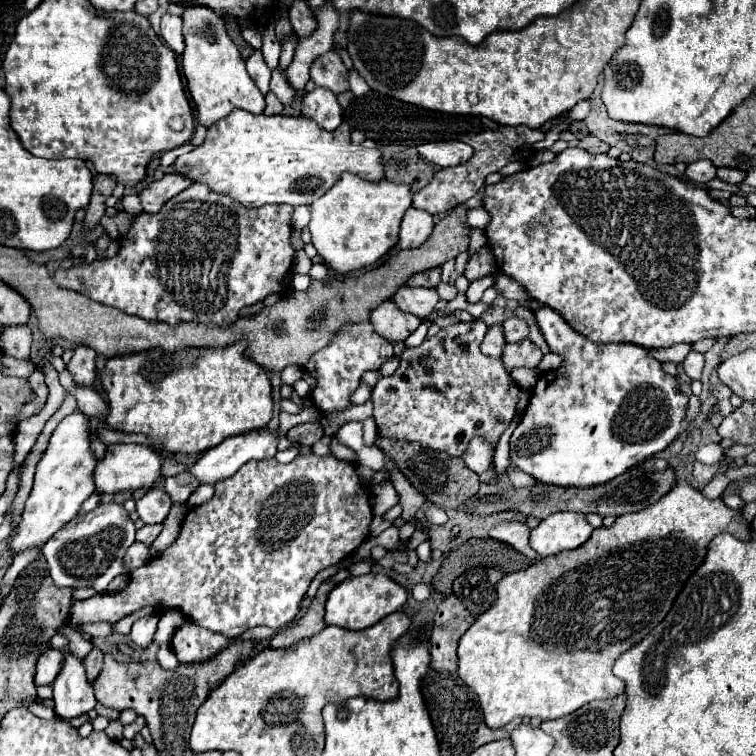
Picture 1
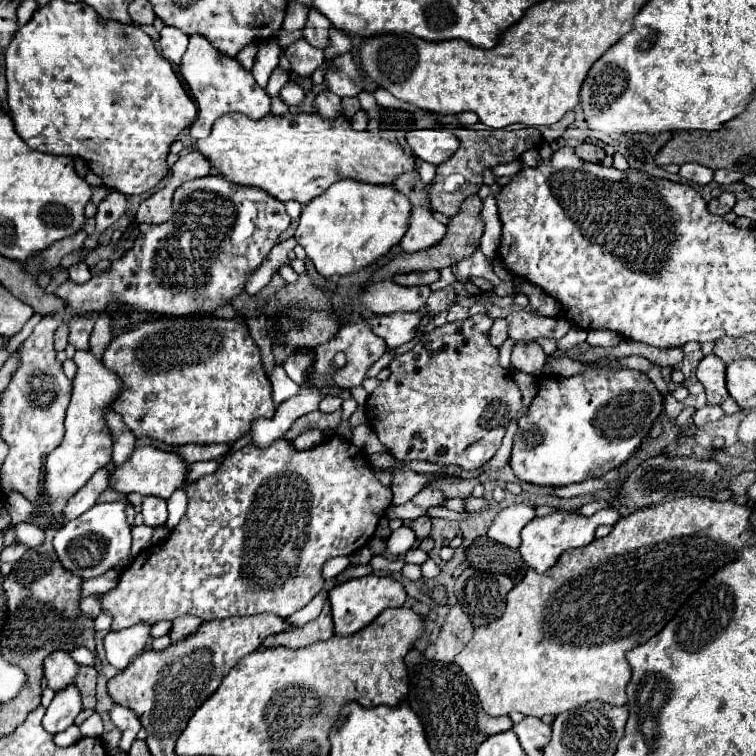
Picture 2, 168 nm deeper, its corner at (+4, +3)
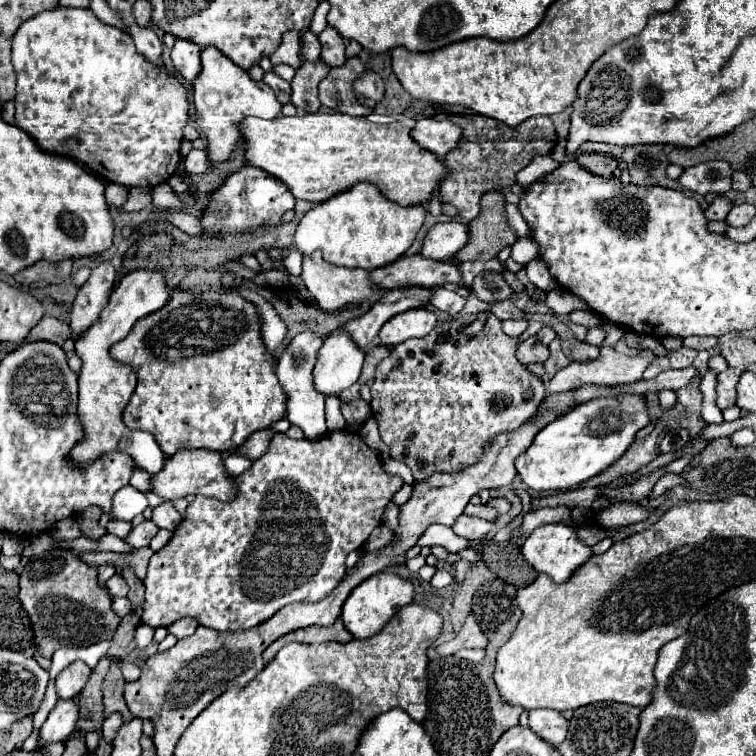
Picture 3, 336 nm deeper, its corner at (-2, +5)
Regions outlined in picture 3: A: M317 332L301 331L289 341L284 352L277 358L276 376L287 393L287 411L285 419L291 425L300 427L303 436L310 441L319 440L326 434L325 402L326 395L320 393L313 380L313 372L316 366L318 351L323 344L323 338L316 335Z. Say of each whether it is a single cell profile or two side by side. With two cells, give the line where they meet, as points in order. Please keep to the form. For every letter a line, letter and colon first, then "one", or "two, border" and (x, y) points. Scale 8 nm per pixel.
A: one

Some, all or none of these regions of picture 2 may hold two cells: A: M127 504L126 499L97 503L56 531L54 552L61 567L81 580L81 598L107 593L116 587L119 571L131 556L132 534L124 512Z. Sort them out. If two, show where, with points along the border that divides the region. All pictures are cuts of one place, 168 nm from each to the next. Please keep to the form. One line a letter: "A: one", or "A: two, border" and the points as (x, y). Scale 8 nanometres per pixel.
A: two, border (118, 572), (115, 569), (107, 570), (91, 579), (81, 581)

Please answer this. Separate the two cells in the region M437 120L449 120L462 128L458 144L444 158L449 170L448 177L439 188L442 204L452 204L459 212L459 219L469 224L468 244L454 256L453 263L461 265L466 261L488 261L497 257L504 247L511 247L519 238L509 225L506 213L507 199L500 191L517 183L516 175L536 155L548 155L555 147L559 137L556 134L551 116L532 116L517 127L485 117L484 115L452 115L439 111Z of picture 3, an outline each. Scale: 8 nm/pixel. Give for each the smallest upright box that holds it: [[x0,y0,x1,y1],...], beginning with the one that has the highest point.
[[435,111,559,223],[453,190,519,265]]

